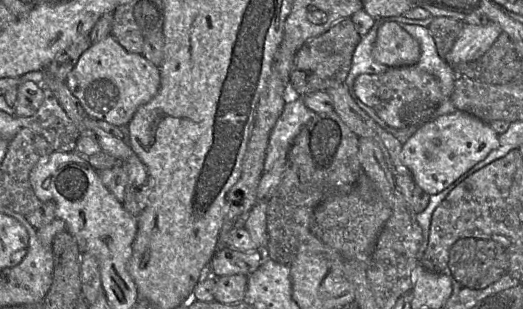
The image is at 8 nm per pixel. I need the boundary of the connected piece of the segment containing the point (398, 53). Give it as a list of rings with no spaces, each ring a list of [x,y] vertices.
[[[397,22],[382,23],[372,48],[373,59],[387,67],[415,65],[420,45]]]

